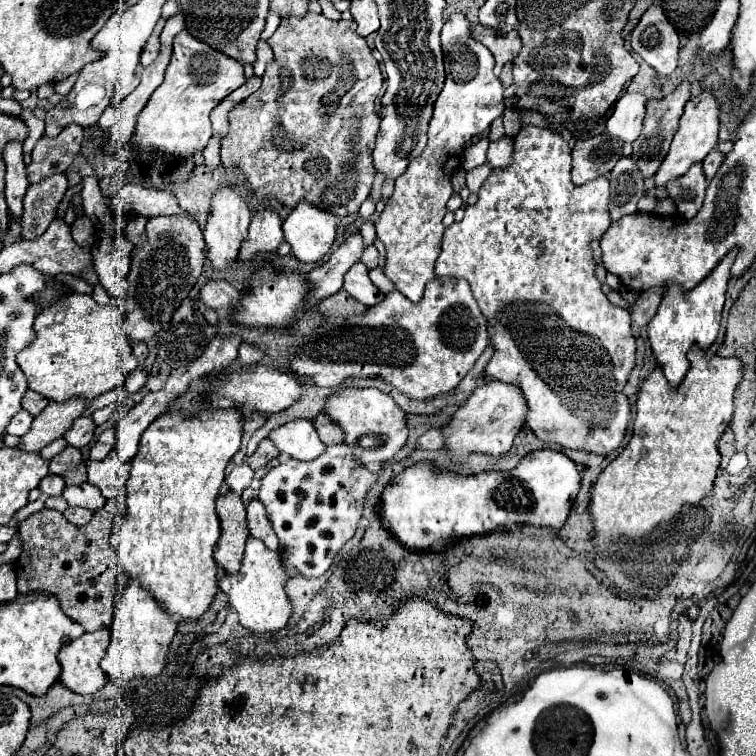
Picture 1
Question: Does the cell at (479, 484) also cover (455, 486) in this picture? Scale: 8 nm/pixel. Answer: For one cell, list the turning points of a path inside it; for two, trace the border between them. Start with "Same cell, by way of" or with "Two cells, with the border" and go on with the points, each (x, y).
Same cell, by way of (467, 488)

